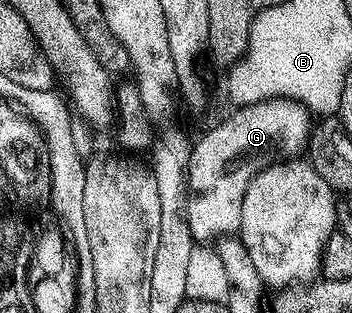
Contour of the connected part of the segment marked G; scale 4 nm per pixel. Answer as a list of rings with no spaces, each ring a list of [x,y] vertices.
[[[275,97],[263,99],[260,103],[250,103],[236,107],[233,115],[228,115],[217,127],[212,127],[200,140],[195,140],[192,156],[188,162],[188,224],[193,240],[215,240],[231,233],[239,232],[242,197],[250,181],[274,163],[283,163],[297,158],[305,150],[308,136],[314,126],[309,108],[298,99]]]

